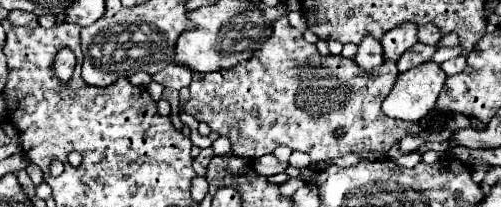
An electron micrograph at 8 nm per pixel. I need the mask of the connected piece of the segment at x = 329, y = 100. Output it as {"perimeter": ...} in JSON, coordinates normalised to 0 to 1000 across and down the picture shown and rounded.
{"perimeter":[[[561,87],[557,106],[549,106],[549,135],[545,135],[541,184],[537,184],[493,300],[477,300],[477,309],[465,319],[465,329],[445,329],[445,338],[413,348],[413,357],[409,357],[409,348],[389,348],[389,357],[385,357],[385,386],[381,386],[381,406],[377,406],[377,435],[381,435],[377,483],[373,483],[361,522],[365,522],[373,551],[385,551],[397,589],[417,599],[425,638],[433,638],[433,647],[441,647],[441,657],[453,657],[453,667],[461,676],[465,744],[477,754],[477,763],[493,763],[493,773],[513,773],[513,763],[525,754],[525,744],[541,744],[541,734],[545,734],[553,705],[561,705],[561,696],[569,696],[569,705],[577,705],[577,715],[585,715],[585,725],[613,734],[629,792],[637,792],[637,783],[657,783],[657,773],[677,763],[677,754],[685,754],[685,744],[693,744],[693,734],[756,734],[756,744],[768,744],[768,734],[776,734],[776,715],[780,715],[784,696],[792,696],[800,667],[808,667],[808,657],[832,657],[832,647],[840,647],[840,638],[848,638],[848,628],[860,618],[860,589],[856,589],[852,570],[844,570],[844,580],[836,580],[836,589],[808,589],[808,580],[776,570],[776,560],[768,560],[768,551],[760,541],[760,493],[776,464],[776,444],[784,435],[788,377],[796,367],[788,300],[780,300],[780,290],[772,300],[772,290],[768,290],[756,329],[741,338],[737,357],[725,357],[725,329],[721,329],[709,290],[685,280],[681,261],[677,261],[677,271],[665,271],[665,261],[641,271],[641,261],[633,251],[633,232],[621,232],[621,242],[617,242],[621,261],[605,261],[605,251],[601,251],[605,203],[585,203],[585,193],[589,193],[589,155],[593,155],[593,174],[601,174],[597,145],[589,145],[589,135],[577,126],[573,87]]]}

